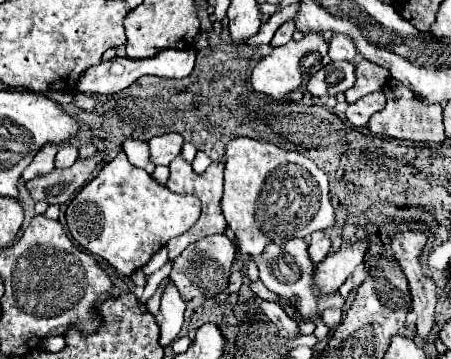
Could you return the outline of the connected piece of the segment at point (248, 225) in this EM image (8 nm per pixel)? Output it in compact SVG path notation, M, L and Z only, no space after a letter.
M235 138L225 148L225 194L221 208L229 228L235 232L235 242L243 254L257 256L269 242L283 244L289 238L305 238L315 230L327 230L333 226L333 206L329 200L327 174L307 156L279 148L275 144L263 144L251 138Z

